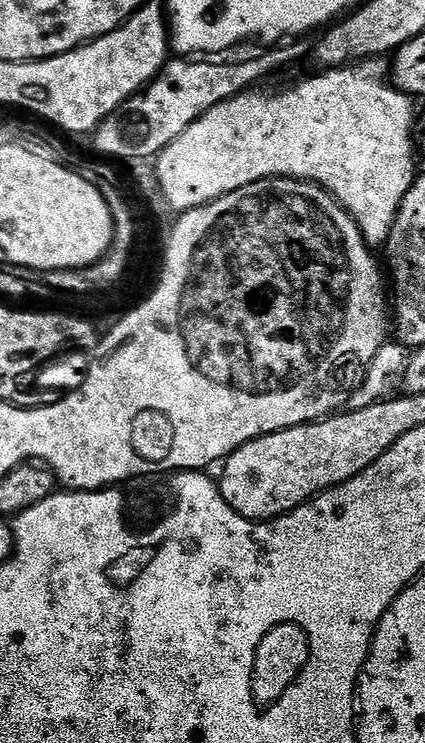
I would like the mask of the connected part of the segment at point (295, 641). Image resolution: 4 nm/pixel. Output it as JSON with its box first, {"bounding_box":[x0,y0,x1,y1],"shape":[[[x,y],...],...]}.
{"bounding_box":[248,620,312,720],"shape":[[[276,620],[276,624],[264,628],[264,636],[260,636],[256,648],[252,648],[252,668],[248,668],[248,700],[264,705],[256,711],[260,720],[268,716],[267,705],[274,703],[277,694],[296,688],[296,684],[304,680],[308,664],[312,664],[312,636],[308,636],[308,628],[304,628],[300,620]]]}

